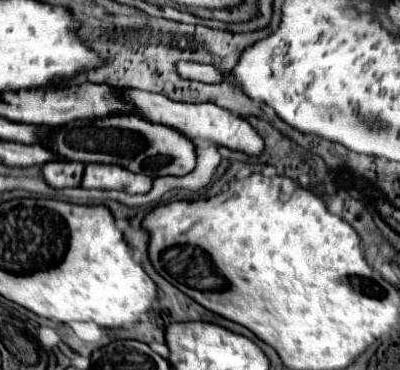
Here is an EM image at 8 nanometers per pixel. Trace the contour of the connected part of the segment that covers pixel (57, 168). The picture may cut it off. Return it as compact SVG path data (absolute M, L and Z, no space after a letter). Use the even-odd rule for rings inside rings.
M53 161L43 165L43 177L55 189L79 187L83 179L83 171L85 171L85 165L75 161Z

